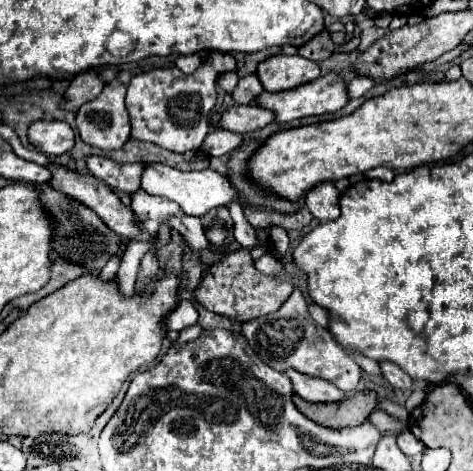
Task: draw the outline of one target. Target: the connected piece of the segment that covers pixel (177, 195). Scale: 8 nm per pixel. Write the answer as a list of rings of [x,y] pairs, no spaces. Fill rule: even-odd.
[[[153,163],[153,165],[147,165],[143,169],[141,189],[151,193],[151,195],[163,195],[163,197],[169,197],[171,201],[177,201],[179,207],[187,215],[193,215],[193,217],[203,217],[209,209],[227,205],[237,197],[235,189],[229,185],[229,181],[221,173],[217,173],[213,169],[183,173],[183,171],[177,171],[177,169],[169,167],[169,165],[163,165],[163,163]]]

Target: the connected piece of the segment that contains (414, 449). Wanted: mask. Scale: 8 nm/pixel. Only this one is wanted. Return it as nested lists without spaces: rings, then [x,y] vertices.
[[[411,431],[401,433],[401,435],[399,435],[397,445],[399,445],[399,449],[401,449],[403,453],[407,453],[407,455],[413,455],[413,453],[423,453],[423,451],[425,451],[425,445],[423,445],[423,443],[421,443],[415,435],[411,435]]]

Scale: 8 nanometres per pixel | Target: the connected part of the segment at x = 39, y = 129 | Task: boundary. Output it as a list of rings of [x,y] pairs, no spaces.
[[[35,121],[29,127],[29,143],[45,155],[63,155],[73,147],[73,129],[65,121]]]

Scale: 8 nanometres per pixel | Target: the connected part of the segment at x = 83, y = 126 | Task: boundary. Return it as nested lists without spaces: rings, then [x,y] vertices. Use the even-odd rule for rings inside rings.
[[[115,79],[103,87],[103,93],[95,101],[83,105],[77,111],[77,129],[79,129],[81,139],[87,145],[103,149],[103,151],[121,149],[125,145],[125,141],[129,139],[129,131],[131,131],[129,115],[125,109],[125,91],[127,91],[127,87]]]

